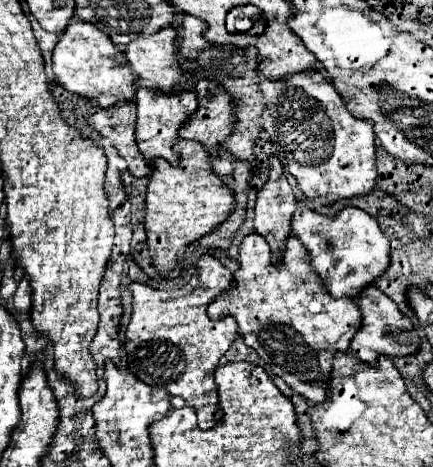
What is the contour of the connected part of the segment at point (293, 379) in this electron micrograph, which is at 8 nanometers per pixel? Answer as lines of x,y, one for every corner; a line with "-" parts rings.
251,232
243,238
237,262
239,268
233,272
233,286
225,292
221,292
209,306
207,314
211,320
219,320
223,316
233,316
239,324
239,332
245,338
245,344
253,348
267,364
267,370
285,382
289,386
305,396
309,402
317,404
319,400
327,398
327,376
331,374
333,354
337,350
347,352
351,334
359,330
359,310
355,308
355,302
351,298
333,298
325,288
319,276
315,276
315,270
309,264
307,250
303,244
291,234
285,240
285,252
281,264
271,264
269,256
269,244
259,232

